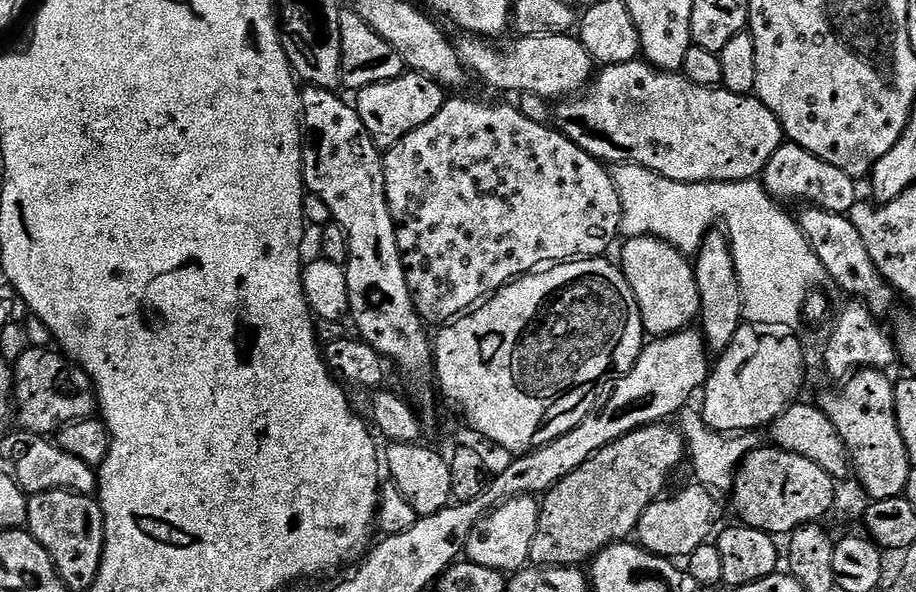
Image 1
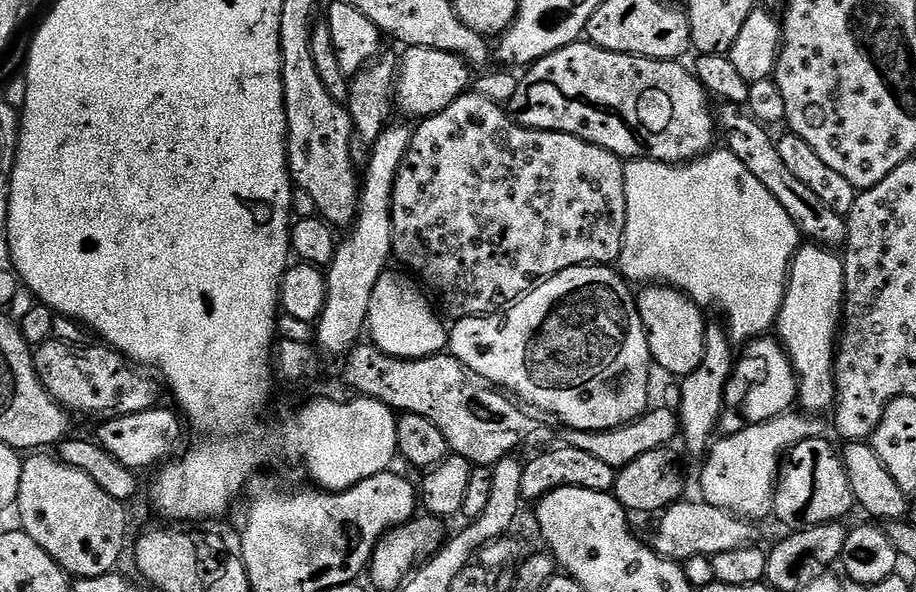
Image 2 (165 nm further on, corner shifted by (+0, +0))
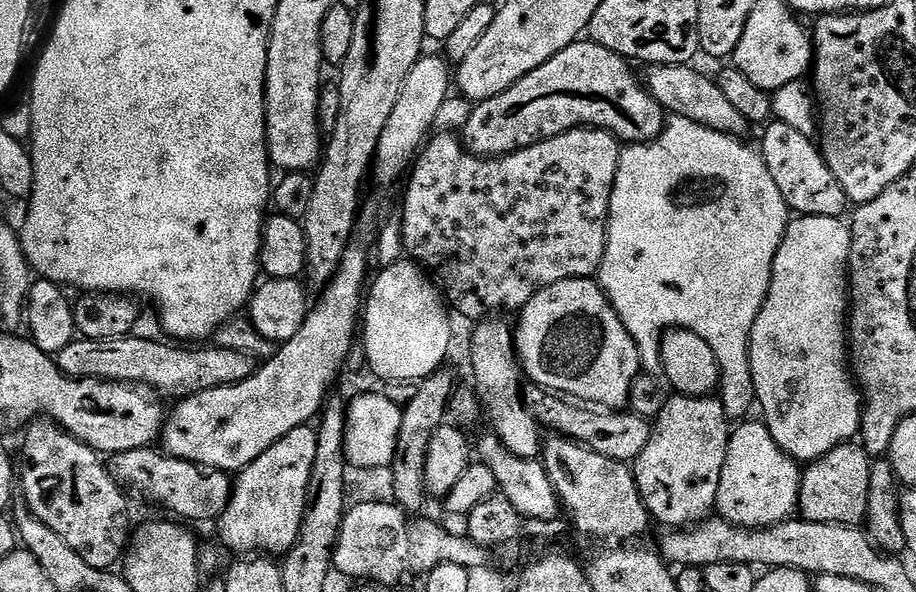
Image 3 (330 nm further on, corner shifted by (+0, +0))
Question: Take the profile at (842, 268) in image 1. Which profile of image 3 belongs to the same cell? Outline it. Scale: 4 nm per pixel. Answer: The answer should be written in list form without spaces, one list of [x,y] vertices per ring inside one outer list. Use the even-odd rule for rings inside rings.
[[[691,63],[686,64],[654,64],[647,69],[646,87],[648,93],[659,102],[665,113],[675,114],[682,118],[690,118],[707,128],[729,134],[744,134],[750,128],[747,120],[738,114],[738,109],[718,90],[715,79],[711,75],[692,68]]]

